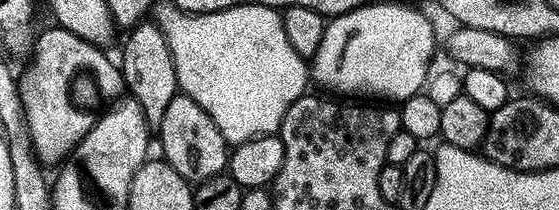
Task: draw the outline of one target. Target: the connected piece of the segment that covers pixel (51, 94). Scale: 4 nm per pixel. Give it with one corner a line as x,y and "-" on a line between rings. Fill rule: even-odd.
50,26
47,32
39,31
32,48
34,61
26,73
21,73
18,93
35,154
43,165
58,166
75,151
96,121
95,114
78,108
78,76
87,76
107,102
114,102
124,92
122,69
106,57
107,53
103,49
57,26

